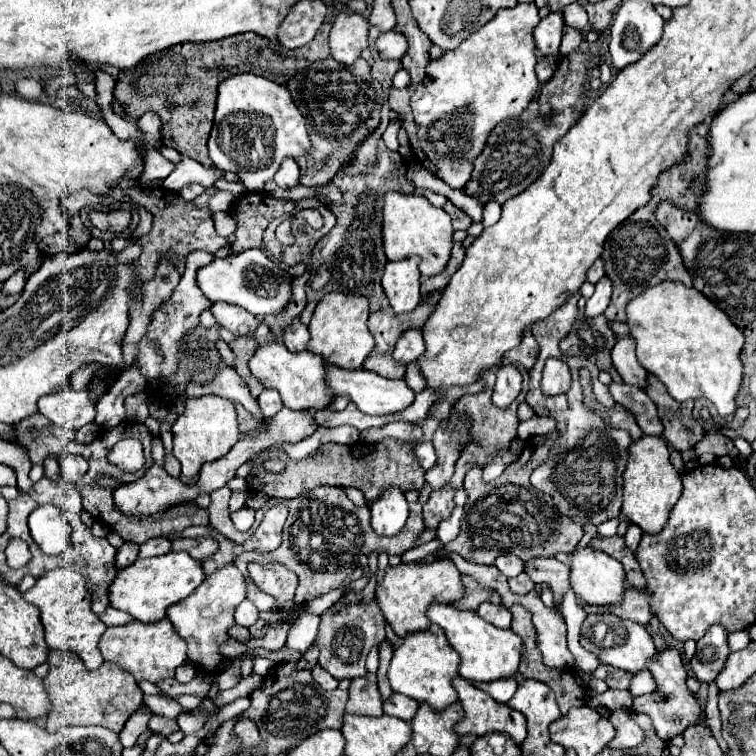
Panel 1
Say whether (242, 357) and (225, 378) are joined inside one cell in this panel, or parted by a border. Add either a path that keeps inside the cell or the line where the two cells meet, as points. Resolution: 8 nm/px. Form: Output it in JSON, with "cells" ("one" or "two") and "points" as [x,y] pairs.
{"cells":"two","points":[[235,369],[238,372],[238,375],[240,375],[240,377],[246,382],[246,385],[249,387],[252,397],[257,398]]}

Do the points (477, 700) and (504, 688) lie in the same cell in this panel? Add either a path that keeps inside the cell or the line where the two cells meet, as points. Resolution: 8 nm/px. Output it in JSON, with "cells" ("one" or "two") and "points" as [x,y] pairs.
{"cells":"two","points":[[473,682],[473,684],[478,689],[485,691],[488,695],[490,695],[492,699],[498,701],[498,703],[508,704]]}

